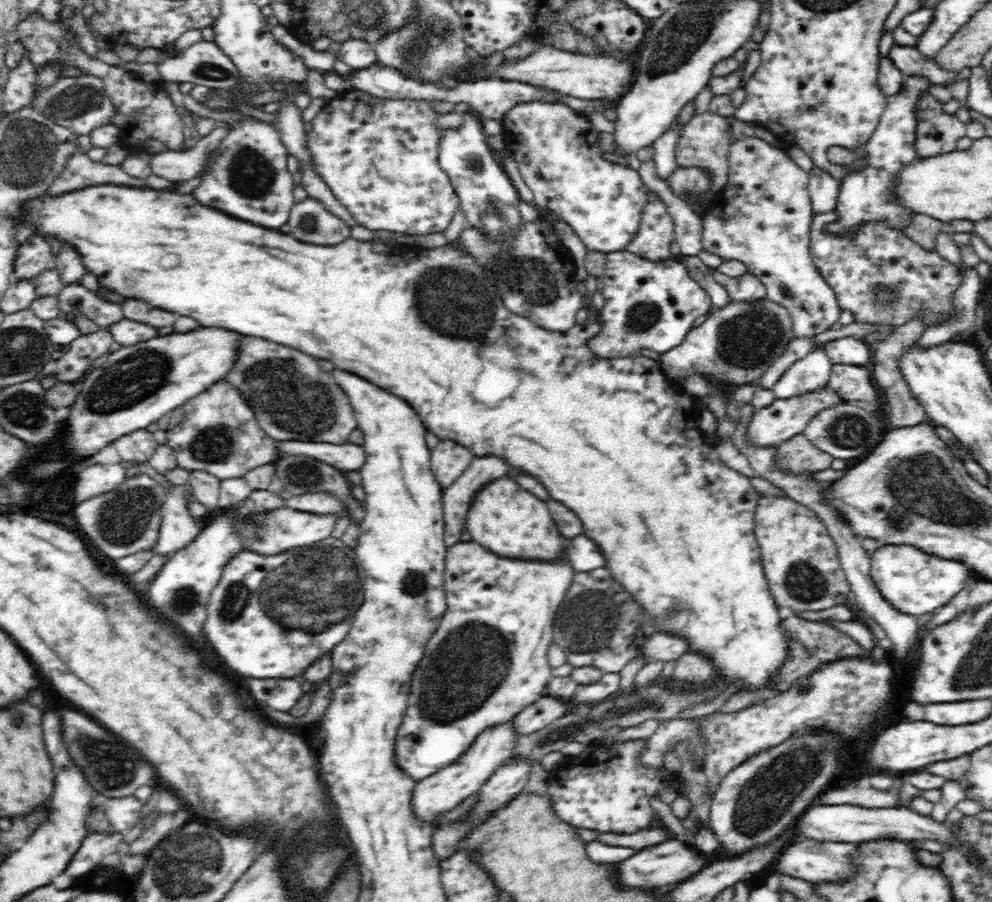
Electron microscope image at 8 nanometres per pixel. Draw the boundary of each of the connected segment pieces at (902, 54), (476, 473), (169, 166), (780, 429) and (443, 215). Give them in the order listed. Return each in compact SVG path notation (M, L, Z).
M894 45L888 56L906 78L920 76L931 85L949 87L957 76L955 72L943 70L935 58L924 57L916 47Z
M498 456L474 458L472 464L454 481L443 489L443 520L445 521L443 539L447 546L460 541L460 533L466 528L466 518L470 512L472 494L488 486L490 478L500 478L508 472L508 464Z
M215 120L215 125L215 129L201 137L197 144L187 151L167 151L155 154L150 164L153 174L179 183L188 178L194 178L202 170L208 156L218 149L229 132L228 123Z
M828 385L789 399L776 399L770 406L756 409L752 420L750 420L750 424L748 424L750 443L754 443L758 447L779 446L781 442L802 433L808 422L822 408L838 406L840 403L844 403L844 399L836 391L832 391Z
M358 89L350 90L348 93L338 95L330 99L323 109L318 112L312 121L312 130L307 134L307 146L309 147L312 165L316 169L324 182L334 193L334 197L348 208L352 217L356 219L358 225L368 228L368 230L388 230L388 232L404 234L432 234L432 232L444 232L455 213L459 209L459 198L444 169L438 164L439 145L442 139L444 128L436 126L438 111L434 109L433 102L426 99L386 99L374 97Z

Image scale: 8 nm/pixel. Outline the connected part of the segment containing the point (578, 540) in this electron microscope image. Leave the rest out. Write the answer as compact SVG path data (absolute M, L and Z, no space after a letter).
M576 536L566 542L566 556L569 566L578 572L590 572L595 568L606 567L606 560L600 548L588 536Z

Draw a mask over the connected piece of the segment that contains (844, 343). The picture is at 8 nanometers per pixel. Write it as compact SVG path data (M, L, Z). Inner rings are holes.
M842 337L827 342L826 353L832 364L851 364L856 366L867 366L872 363L872 348L864 340L856 340L854 337Z

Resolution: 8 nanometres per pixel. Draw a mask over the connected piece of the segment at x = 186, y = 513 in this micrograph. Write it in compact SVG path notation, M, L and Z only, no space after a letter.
M170 486L165 492L159 539L152 552L156 556L170 558L178 550L188 546L202 528L196 524L196 518L190 513L188 494L184 486Z

